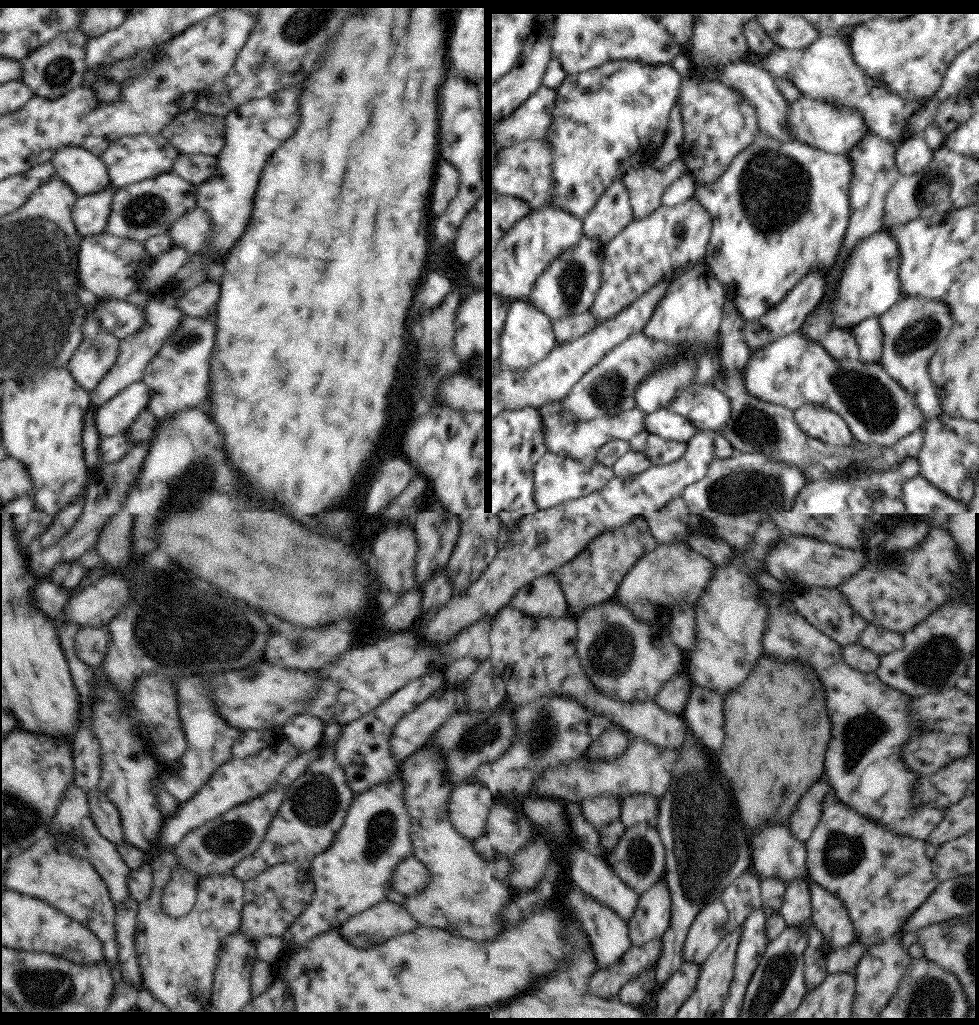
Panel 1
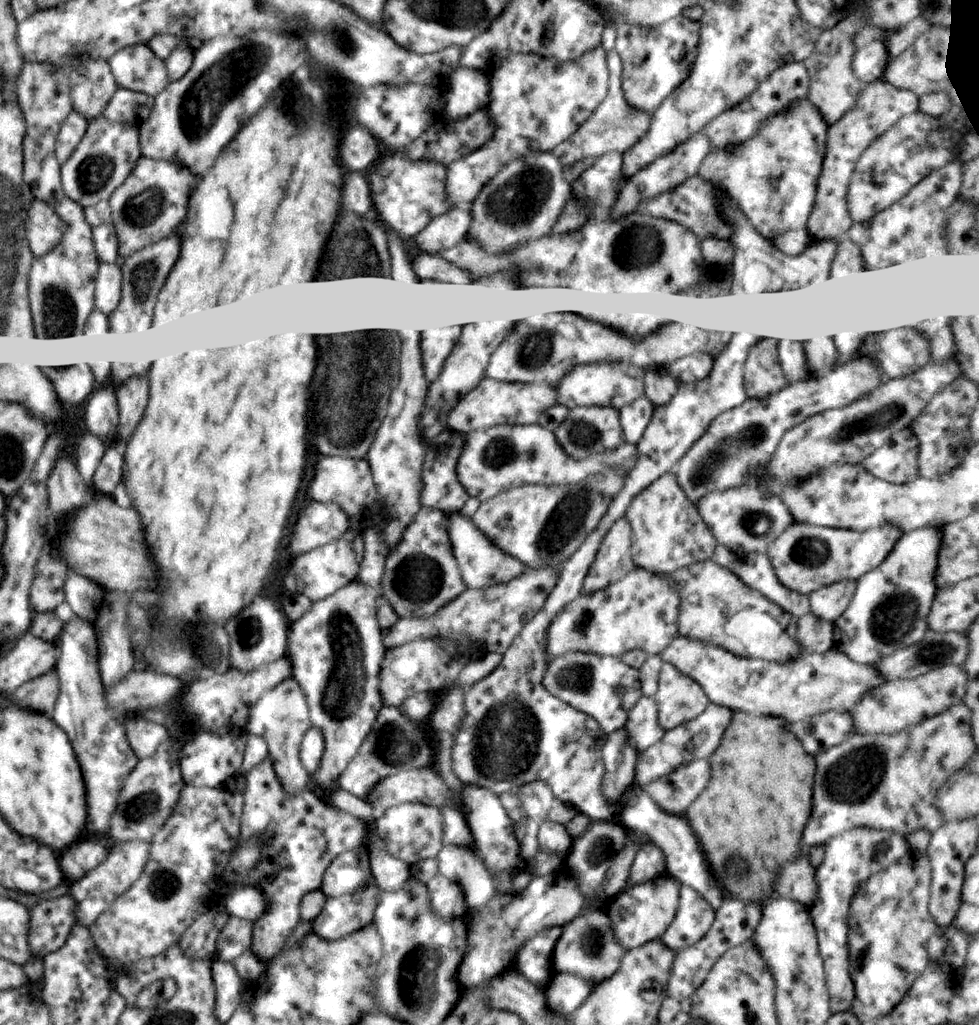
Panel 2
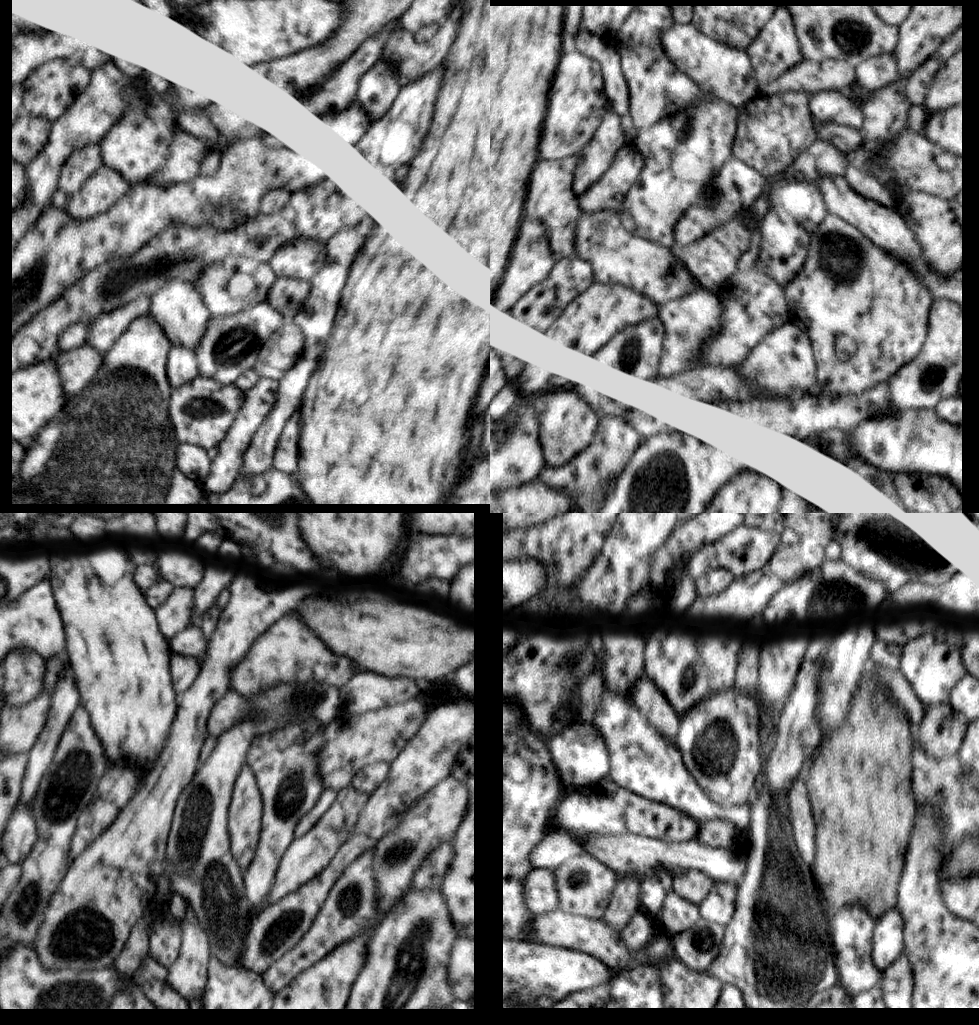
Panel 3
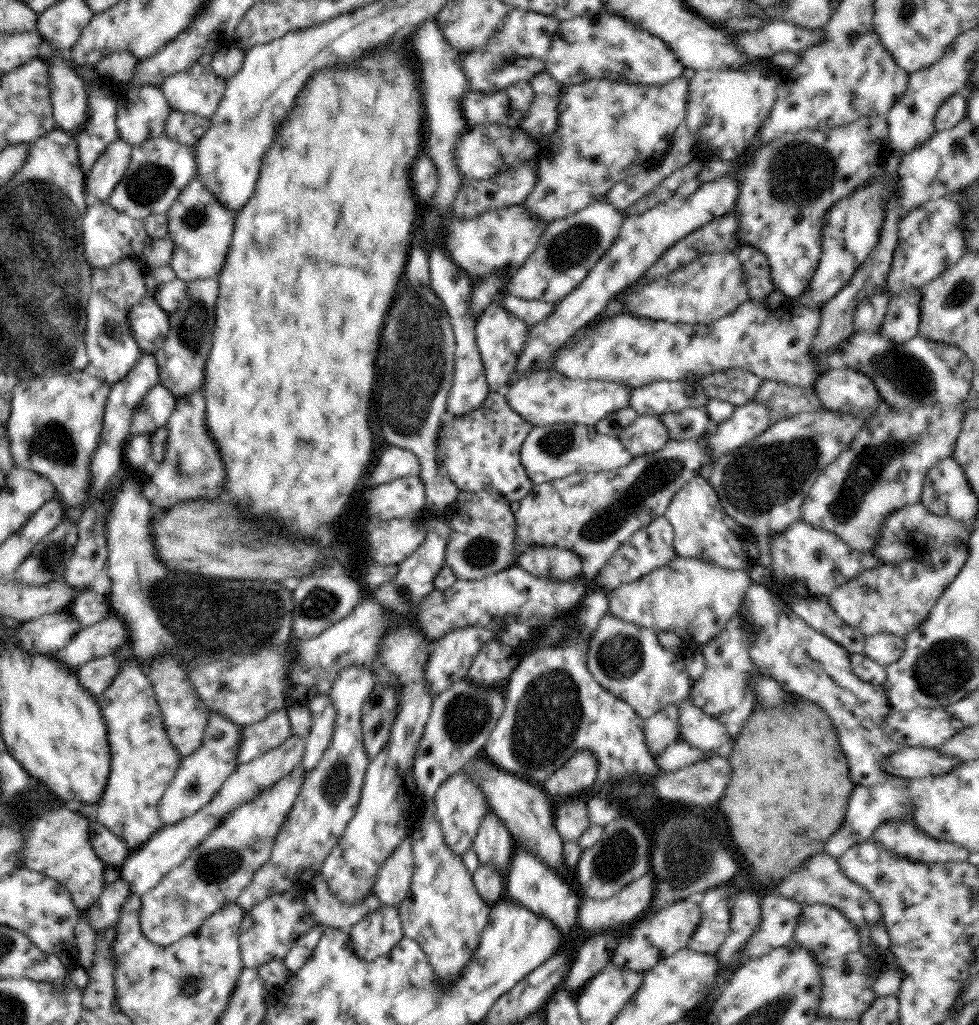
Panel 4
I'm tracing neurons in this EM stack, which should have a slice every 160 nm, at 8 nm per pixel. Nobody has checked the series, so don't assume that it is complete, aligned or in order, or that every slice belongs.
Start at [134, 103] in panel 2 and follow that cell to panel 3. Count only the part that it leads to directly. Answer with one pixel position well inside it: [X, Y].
[288, 295]

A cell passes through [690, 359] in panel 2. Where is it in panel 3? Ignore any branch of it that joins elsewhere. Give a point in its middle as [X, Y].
[747, 505]

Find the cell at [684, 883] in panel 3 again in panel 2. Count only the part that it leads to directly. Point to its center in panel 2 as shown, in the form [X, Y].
[553, 839]

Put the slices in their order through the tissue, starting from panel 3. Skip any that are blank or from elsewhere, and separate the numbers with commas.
3, 1, 4, 2

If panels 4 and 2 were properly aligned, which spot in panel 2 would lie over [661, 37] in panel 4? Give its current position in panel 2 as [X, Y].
[588, 0]

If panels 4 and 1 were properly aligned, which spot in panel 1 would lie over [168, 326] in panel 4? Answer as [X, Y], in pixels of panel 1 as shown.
[153, 328]

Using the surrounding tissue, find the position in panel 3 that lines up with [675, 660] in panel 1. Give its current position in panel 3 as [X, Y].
[771, 760]

